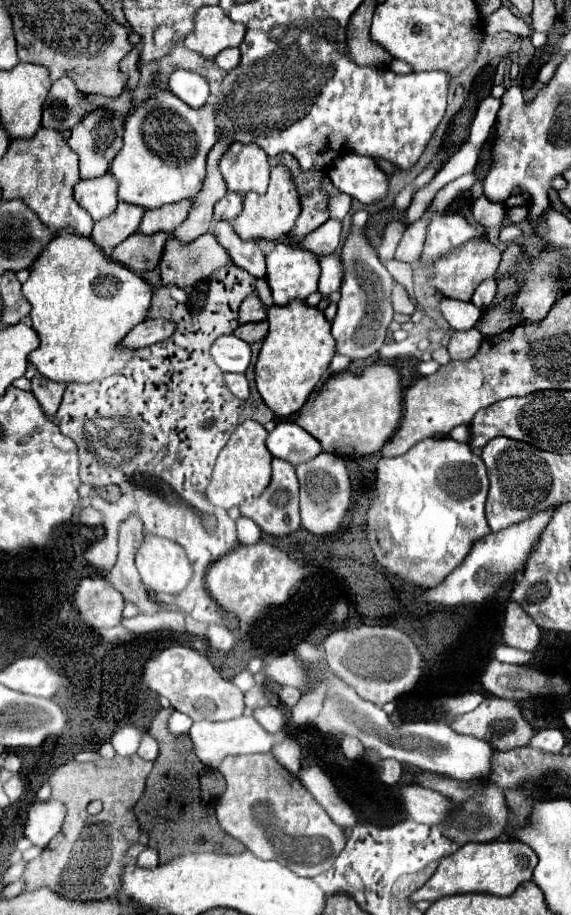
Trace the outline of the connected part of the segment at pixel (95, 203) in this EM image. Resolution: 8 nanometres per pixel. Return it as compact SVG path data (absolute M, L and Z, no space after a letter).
M108 172L104 176L98 176L98 178L80 180L74 186L76 202L94 220L102 220L114 212L114 208L118 204L116 192L118 192L118 180L114 180L114 176L110 176Z

